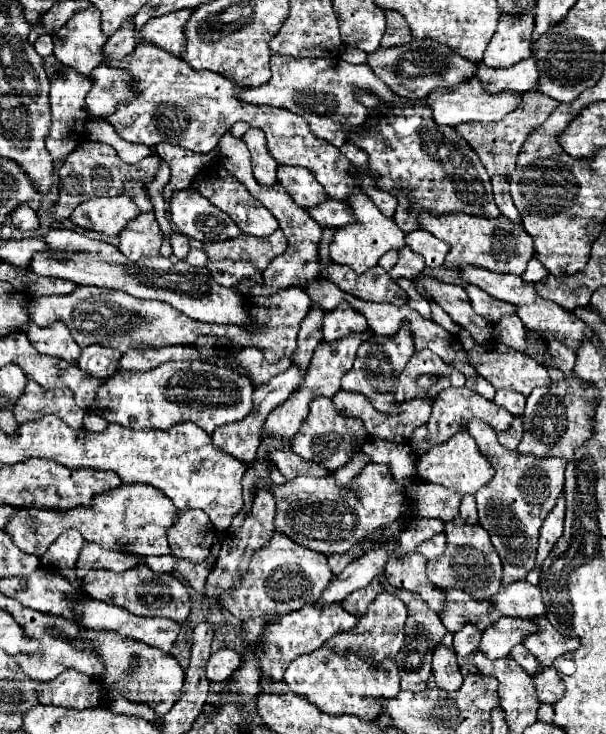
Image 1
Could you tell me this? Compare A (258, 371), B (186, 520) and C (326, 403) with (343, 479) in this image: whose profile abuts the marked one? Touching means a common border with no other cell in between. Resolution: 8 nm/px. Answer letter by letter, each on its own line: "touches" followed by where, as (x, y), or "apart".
A: apart
B: apart
C: touches (342, 465)

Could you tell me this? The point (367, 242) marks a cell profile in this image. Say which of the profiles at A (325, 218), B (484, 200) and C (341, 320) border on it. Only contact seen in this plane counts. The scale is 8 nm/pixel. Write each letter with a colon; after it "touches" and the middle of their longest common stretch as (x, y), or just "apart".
A: touches (352, 215)
B: touches (397, 225)
C: apart

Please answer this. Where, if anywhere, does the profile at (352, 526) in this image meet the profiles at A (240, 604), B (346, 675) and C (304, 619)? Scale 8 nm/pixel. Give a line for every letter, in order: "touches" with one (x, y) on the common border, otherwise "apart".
A: touches (301, 544)
B: apart
C: apart

